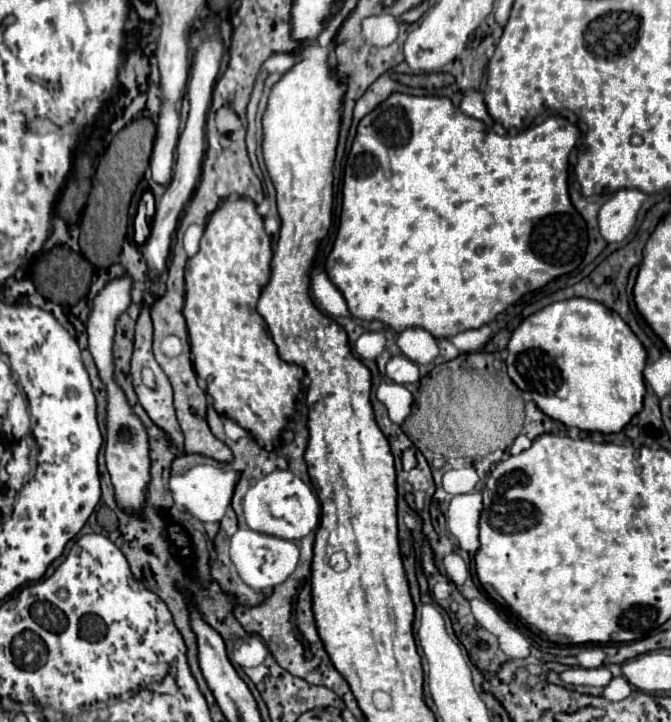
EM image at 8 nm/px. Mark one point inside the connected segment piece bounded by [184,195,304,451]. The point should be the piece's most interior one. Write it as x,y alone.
233,354

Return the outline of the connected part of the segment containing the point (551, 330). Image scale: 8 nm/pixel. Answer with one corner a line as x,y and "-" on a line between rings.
566,299
550,303
538,313
526,317
512,333
508,343
508,375
522,389
528,391
534,403
552,419
566,427
578,427
582,431
618,433
634,415
642,411
646,385
642,381
642,365
646,365
646,349
634,331
622,321
622,317
592,299

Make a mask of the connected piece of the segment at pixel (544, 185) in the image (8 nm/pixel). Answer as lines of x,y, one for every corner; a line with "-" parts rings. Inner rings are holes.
404,93
390,95
360,121
356,143
352,145
348,163
344,167
340,229
332,253
326,259
326,273
330,281
342,291
352,317
364,321
378,319
398,333
410,327
422,327
436,339
448,339
462,331
488,325
508,305
520,301
522,295
536,291
548,285
552,279
578,269
588,247
586,223
574,209
568,195
568,155
574,149
578,137
580,129
564,117
548,117
540,125
516,135
498,135
490,131
482,121
466,117
448,97
414,97
-
362,135
366,135
366,139
374,139
368,141
370,147
364,147
364,143
360,141

